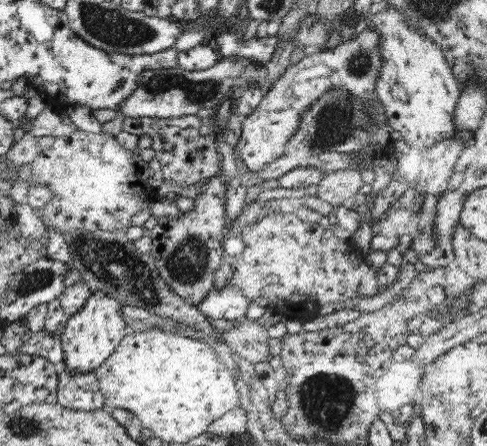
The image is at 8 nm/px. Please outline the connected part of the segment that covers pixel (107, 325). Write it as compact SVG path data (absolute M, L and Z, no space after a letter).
M104 291L92 292L87 300L83 310L70 317L60 335L64 355L61 364L69 373L94 372L107 361L107 357L131 330L130 324L121 316L121 307L125 305L123 302Z

